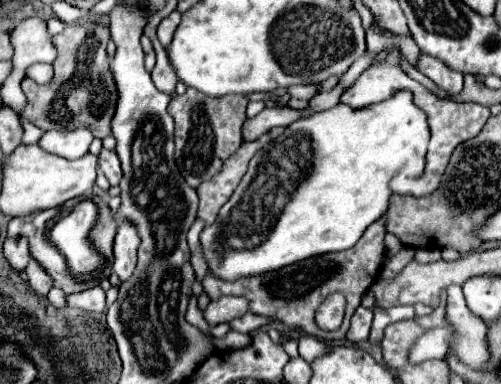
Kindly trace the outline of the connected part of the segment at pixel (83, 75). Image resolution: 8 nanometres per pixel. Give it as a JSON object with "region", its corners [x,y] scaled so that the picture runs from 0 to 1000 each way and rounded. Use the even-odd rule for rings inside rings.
{"region":[[[164,57],[160,68],[132,68],[124,89],[104,94],[116,146],[108,156],[108,203],[100,219],[72,219],[60,203],[44,208],[44,234],[56,255],[48,307],[80,339],[152,339],[176,333],[188,359],[220,349],[220,313],[232,286],[232,219],[216,177],[212,115],[220,83],[196,57]]]}

